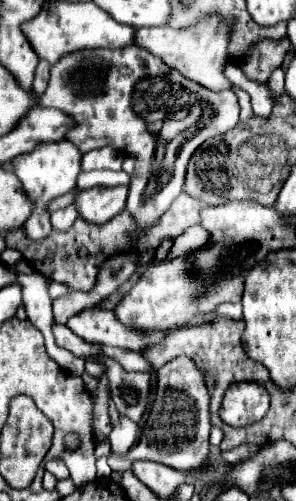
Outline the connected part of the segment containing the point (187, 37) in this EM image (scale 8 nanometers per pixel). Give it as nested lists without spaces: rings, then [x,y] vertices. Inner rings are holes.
[[[218,16],[202,18],[192,28],[186,28],[186,30],[174,30],[170,26],[138,28],[138,30],[134,30],[134,42],[138,46],[146,48],[148,52],[152,52],[154,56],[162,58],[162,62],[168,64],[168,68],[178,70],[182,76],[186,76],[188,80],[192,80],[192,82],[208,88],[208,90],[220,92],[220,90],[232,88],[232,84],[222,74],[222,70],[228,62],[228,54],[226,54],[228,28]]]

